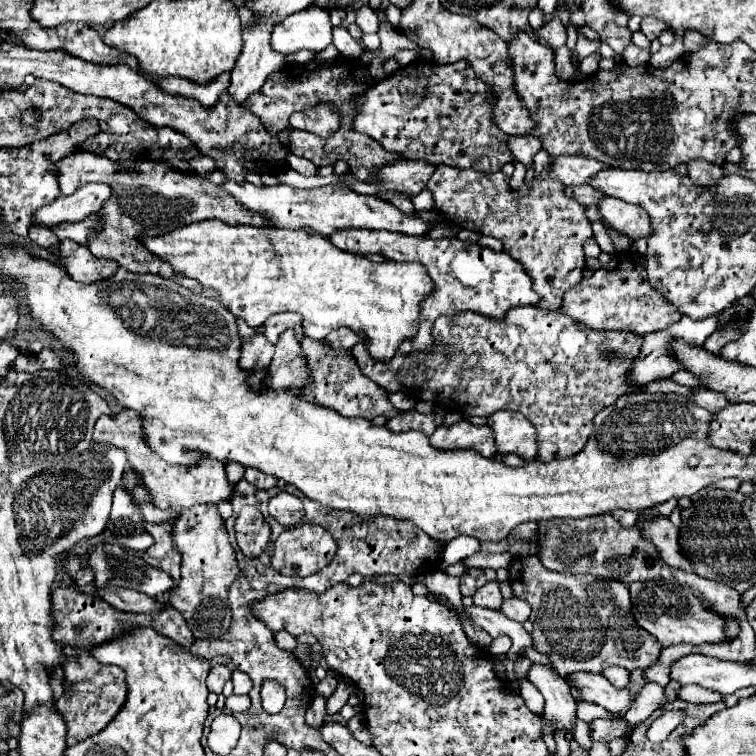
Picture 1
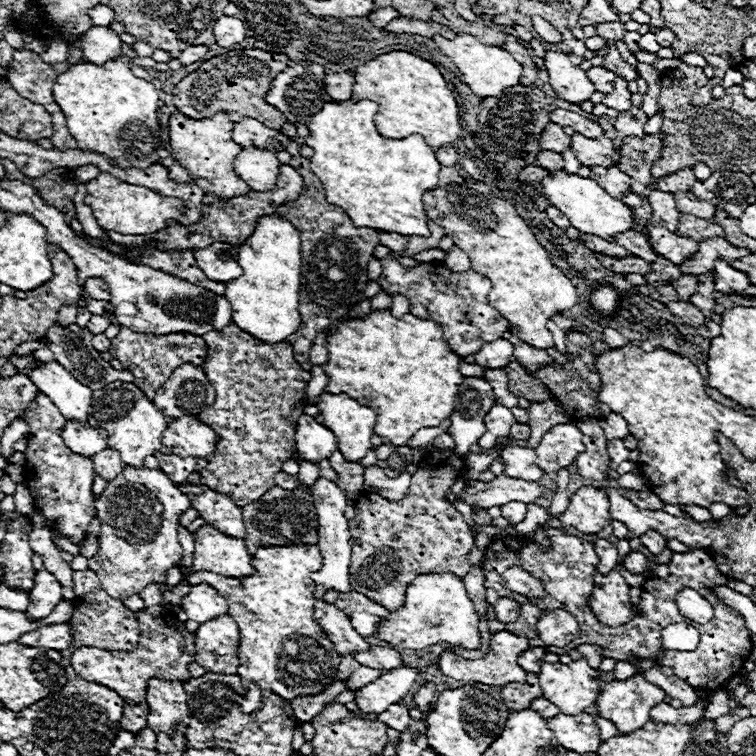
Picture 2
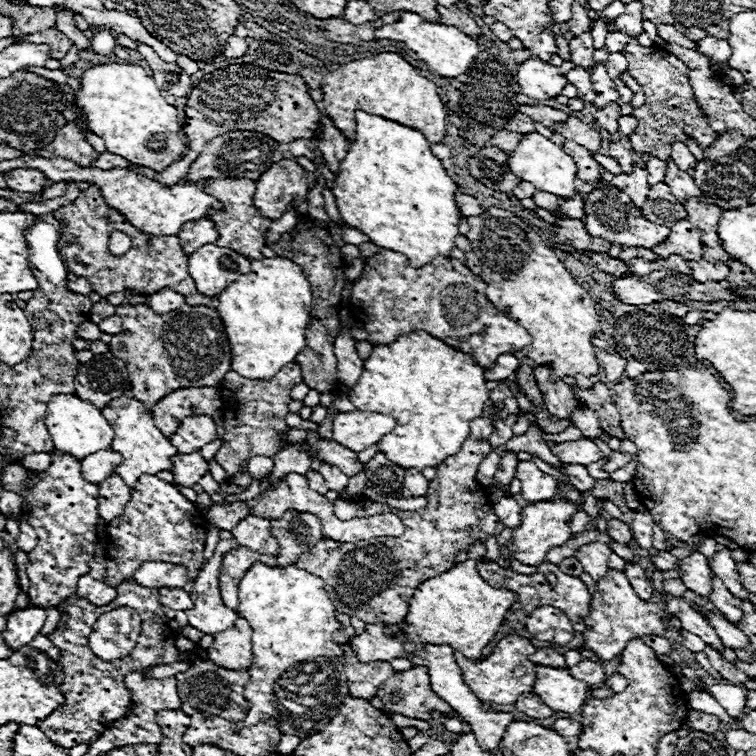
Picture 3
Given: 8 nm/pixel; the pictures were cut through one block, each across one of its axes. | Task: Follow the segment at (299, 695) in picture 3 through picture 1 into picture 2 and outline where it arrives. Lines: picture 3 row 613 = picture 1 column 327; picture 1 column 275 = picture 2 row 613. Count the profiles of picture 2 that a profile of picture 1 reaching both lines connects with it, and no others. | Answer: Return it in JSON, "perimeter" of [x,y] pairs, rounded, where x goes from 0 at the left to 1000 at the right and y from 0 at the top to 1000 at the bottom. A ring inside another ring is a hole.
{"perimeter":[[[394,720],[394,722],[347,722],[341,725],[341,730],[333,735],[333,749],[341,754],[341,759],[336,762],[320,762],[320,765],[299,765],[299,762],[291,762],[286,757],[262,757],[259,759],[259,770],[272,770],[272,772],[280,772],[280,778],[286,778],[299,794],[302,794],[302,812],[312,820],[315,831],[317,831],[317,852],[315,852],[315,868],[317,873],[325,873],[325,876],[317,876],[315,881],[315,894],[323,899],[323,902],[339,902],[344,910],[349,913],[360,913],[365,915],[368,921],[378,923],[378,926],[386,926],[392,921],[415,921],[415,918],[423,918],[431,907],[437,907],[444,897],[444,886],[447,886],[447,878],[450,878],[450,868],[444,868],[444,862],[439,860],[439,849],[429,841],[426,831],[415,823],[413,812],[415,812],[415,783],[418,783],[418,772],[410,767],[410,759],[413,757],[421,757],[426,751],[426,733],[421,728],[418,720]]]}

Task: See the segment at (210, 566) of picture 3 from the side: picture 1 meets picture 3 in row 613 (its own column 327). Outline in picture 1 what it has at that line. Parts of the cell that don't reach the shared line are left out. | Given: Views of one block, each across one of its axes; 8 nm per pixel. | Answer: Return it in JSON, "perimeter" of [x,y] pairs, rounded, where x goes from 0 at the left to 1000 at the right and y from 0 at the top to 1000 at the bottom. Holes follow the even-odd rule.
{"perimeter":[[[299,238],[296,243],[291,243],[291,249],[307,257],[312,267],[328,275],[331,280],[344,280],[344,286],[349,286],[354,296],[362,302],[410,302],[429,312],[437,312],[442,304],[452,304],[452,302],[513,304],[513,307],[529,307],[540,312],[558,312],[569,304],[569,296],[561,294],[558,288],[537,286],[524,272],[497,259],[471,257],[458,249],[429,246],[429,249],[397,251],[397,249],[386,249],[376,243],[368,243],[368,246],[336,246],[331,241],[312,243],[310,238]]]}

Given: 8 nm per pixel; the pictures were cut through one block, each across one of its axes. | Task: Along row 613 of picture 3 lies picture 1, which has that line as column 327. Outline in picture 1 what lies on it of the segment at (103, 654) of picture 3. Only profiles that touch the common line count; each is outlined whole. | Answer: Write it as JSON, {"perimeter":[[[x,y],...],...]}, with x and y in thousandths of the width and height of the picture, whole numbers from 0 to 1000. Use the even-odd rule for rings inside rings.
{"perimeter":[[[429,138],[397,146],[384,156],[384,167],[388,171],[413,175],[426,183],[434,183],[444,172],[444,164],[439,167],[439,161],[450,161],[447,148]]]}

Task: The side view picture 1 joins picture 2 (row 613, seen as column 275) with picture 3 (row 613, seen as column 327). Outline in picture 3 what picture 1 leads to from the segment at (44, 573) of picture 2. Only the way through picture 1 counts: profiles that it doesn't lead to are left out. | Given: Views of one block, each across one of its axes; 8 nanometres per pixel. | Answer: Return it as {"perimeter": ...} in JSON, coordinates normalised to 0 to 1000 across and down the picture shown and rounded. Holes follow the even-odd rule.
{"perimeter":[[[40,799],[29,807],[16,807],[11,815],[11,831],[3,836],[5,849],[19,860],[40,852],[61,823],[61,804]]]}

